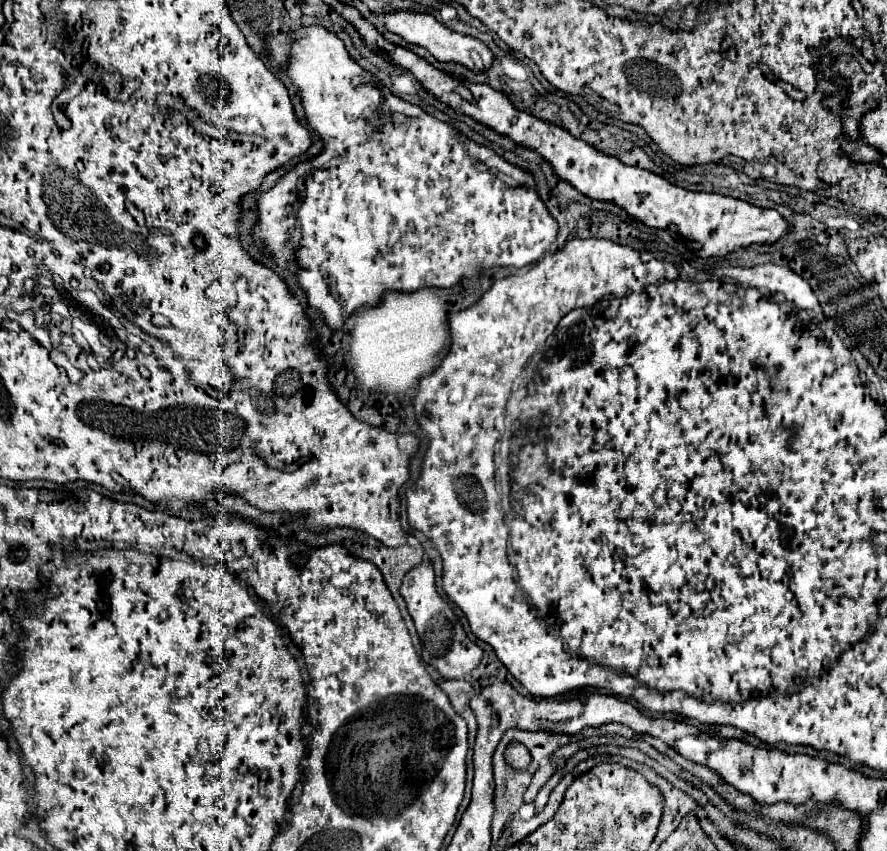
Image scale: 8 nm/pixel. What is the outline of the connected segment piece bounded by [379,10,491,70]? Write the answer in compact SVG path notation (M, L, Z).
M397 10L397 12L383 12L379 16L383 18L383 24L389 32L399 34L401 38L405 38L411 44L419 44L419 46L427 48L441 62L459 62L459 64L473 70L475 66L473 66L473 60L471 60L471 52L475 50L483 58L485 68L489 68L489 64L491 64L491 52L483 42L479 42L479 40L475 40L467 34L459 34L455 30L449 30L447 26L439 24L433 14L417 14L417 12L411 12L411 10Z

